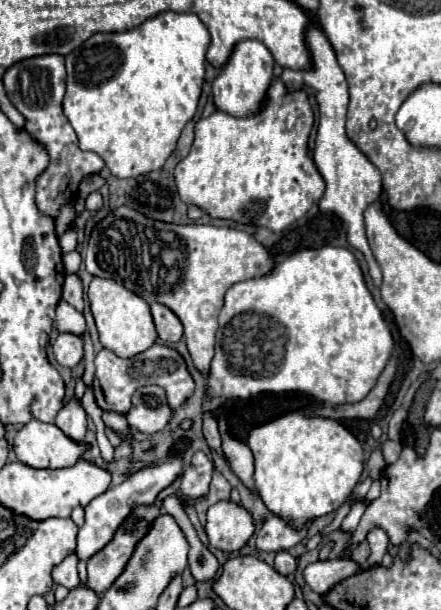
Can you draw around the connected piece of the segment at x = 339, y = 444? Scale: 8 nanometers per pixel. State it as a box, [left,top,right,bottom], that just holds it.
[247,412,363,528]

